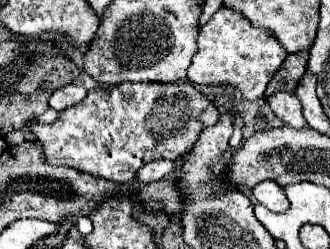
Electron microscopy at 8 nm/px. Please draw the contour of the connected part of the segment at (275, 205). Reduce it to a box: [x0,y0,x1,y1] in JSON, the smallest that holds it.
[252,181,288,213]

